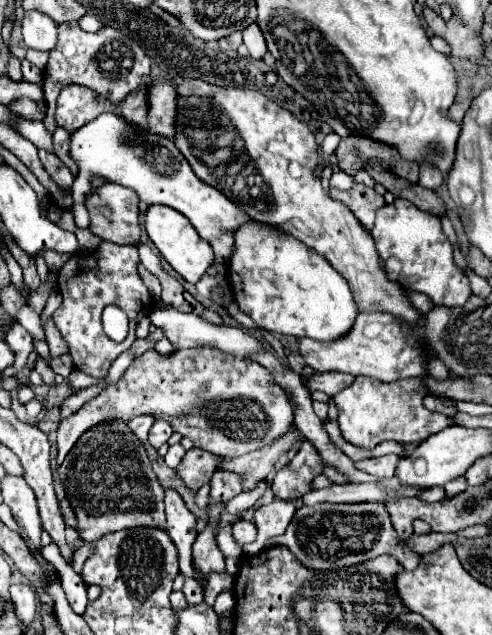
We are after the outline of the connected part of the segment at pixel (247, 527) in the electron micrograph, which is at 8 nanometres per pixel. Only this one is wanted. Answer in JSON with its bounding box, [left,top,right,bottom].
[230,520,256,546]

